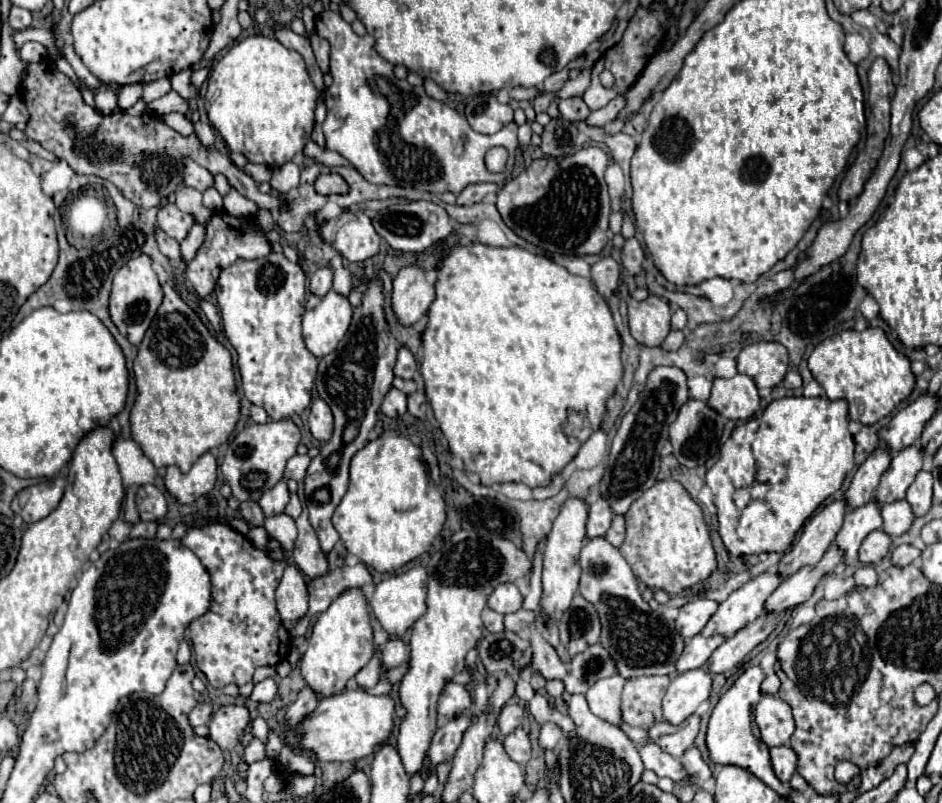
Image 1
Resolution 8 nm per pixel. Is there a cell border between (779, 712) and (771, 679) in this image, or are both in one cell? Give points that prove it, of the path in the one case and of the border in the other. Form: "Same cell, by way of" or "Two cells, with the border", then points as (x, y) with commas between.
Two cells, with the border (762, 694), (778, 694)

